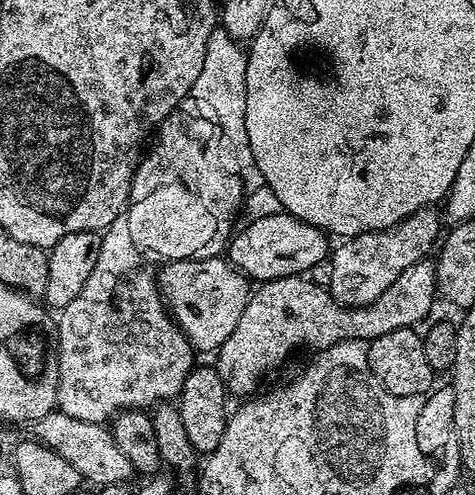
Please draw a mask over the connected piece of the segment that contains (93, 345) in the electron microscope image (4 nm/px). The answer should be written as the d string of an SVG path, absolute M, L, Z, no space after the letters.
M127 217L116 218L108 226L107 230L100 234L100 247L98 248L98 260L94 264L94 272L90 272L90 280L86 280L82 292L66 304L66 308L59 311L58 330L60 326L60 343L54 346L54 365L58 376L58 396L56 397L56 409L66 412L66 416L74 416L74 420L90 420L101 424L107 423L116 417L121 410L144 410L155 407L157 404L167 403L179 395L182 384L186 384L186 376L190 376L194 365L194 347L184 337L180 327L176 325L171 313L166 309L166 303L160 293L158 278L155 273L148 271L145 255L130 240L130 228Z

